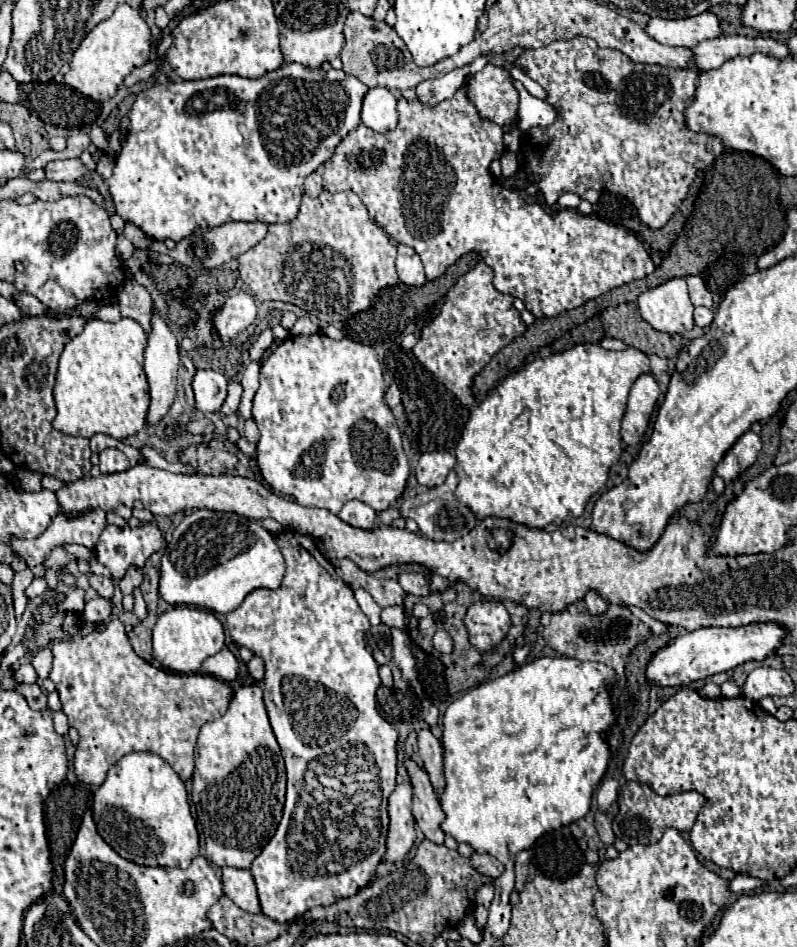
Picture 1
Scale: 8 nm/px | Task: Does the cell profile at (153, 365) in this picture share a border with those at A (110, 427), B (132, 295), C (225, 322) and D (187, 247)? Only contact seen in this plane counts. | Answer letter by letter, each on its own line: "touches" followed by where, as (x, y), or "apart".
A: touches (146, 376)
B: touches (150, 321)
C: apart
D: apart

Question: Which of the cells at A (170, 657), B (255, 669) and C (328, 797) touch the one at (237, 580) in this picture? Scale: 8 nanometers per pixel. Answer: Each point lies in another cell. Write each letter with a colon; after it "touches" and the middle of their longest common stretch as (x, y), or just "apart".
A: touches (194, 606)
B: apart
C: touches (262, 587)

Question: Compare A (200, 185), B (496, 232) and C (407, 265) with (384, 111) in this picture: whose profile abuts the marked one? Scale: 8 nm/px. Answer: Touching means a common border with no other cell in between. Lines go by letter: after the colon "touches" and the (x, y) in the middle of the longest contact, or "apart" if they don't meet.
A: touches (362, 103)
B: touches (387, 130)
C: apart

